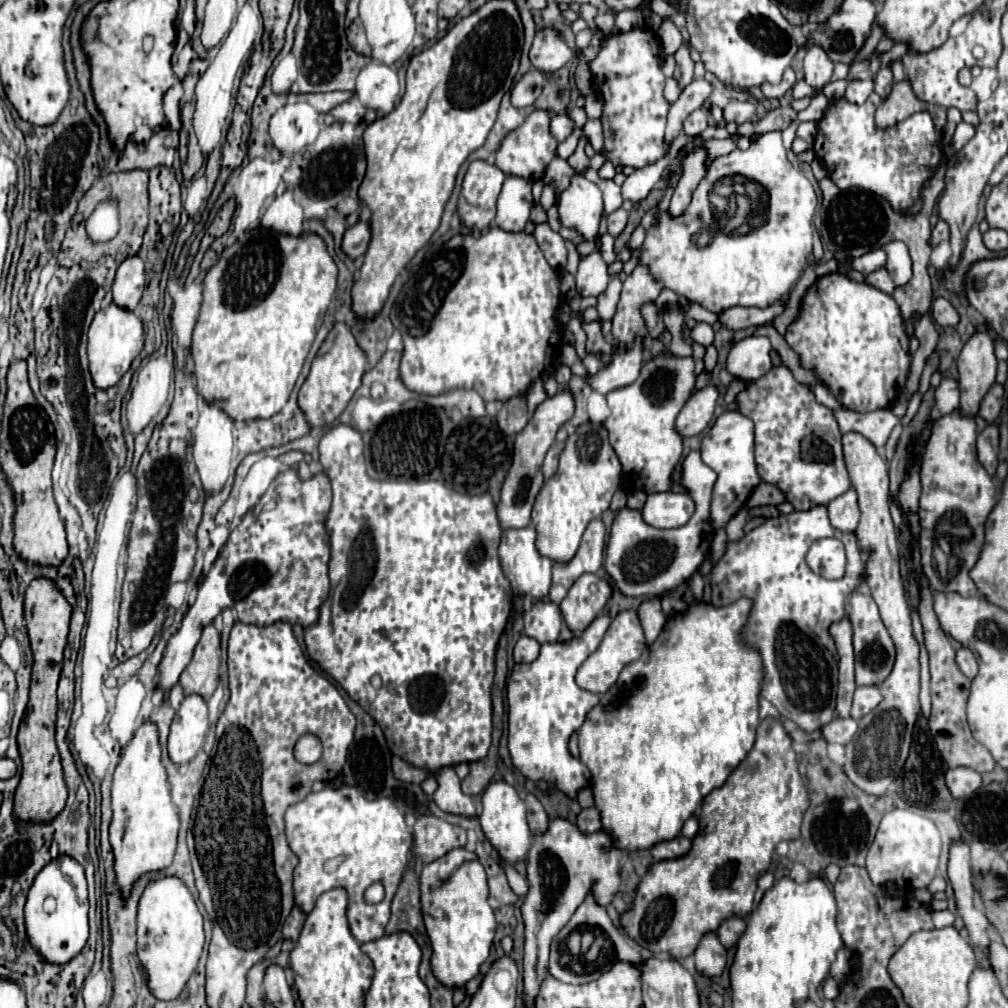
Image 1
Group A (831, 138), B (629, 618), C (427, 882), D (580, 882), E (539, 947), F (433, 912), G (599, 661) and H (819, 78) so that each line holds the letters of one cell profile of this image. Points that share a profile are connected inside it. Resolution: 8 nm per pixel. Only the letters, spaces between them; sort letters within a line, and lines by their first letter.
A
B G
C F
D E
H

